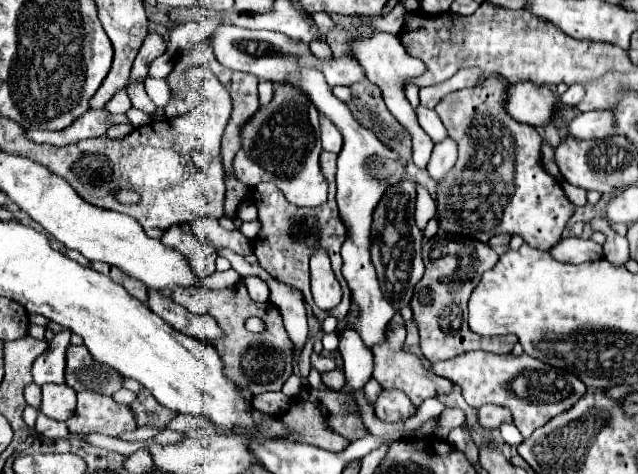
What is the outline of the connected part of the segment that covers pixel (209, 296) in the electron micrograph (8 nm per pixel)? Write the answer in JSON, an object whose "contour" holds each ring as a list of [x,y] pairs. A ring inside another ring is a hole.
{"contour":[[[236,283],[234,287],[228,287],[228,289],[216,289],[216,291],[204,289],[200,285],[176,287],[172,293],[172,299],[196,315],[208,313],[216,319],[216,323],[224,331],[224,337],[220,341],[212,341],[212,345],[224,363],[224,375],[230,377],[238,387],[248,389],[252,395],[282,389],[286,379],[292,375],[294,343],[290,341],[282,323],[282,315],[274,303],[252,301],[242,283]],[[252,315],[258,315],[260,319],[264,319],[266,323],[264,333],[254,335],[244,327],[244,321]]]}

